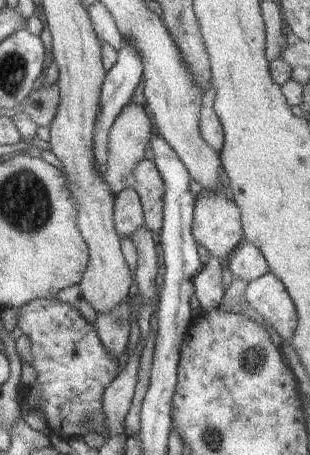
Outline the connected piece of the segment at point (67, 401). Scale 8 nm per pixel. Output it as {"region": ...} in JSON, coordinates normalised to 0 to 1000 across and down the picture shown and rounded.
{"region":[[[119,657],[65,675],[55,708],[71,732],[97,747],[100,804],[119,824],[100,846],[77,846],[74,853],[61,848],[68,892],[71,886],[106,890],[165,949],[194,963],[268,965],[294,949],[348,960],[355,945],[342,934],[329,875],[342,853],[384,826],[384,791],[342,771],[306,712],[281,708],[245,675],[181,657]]]}

